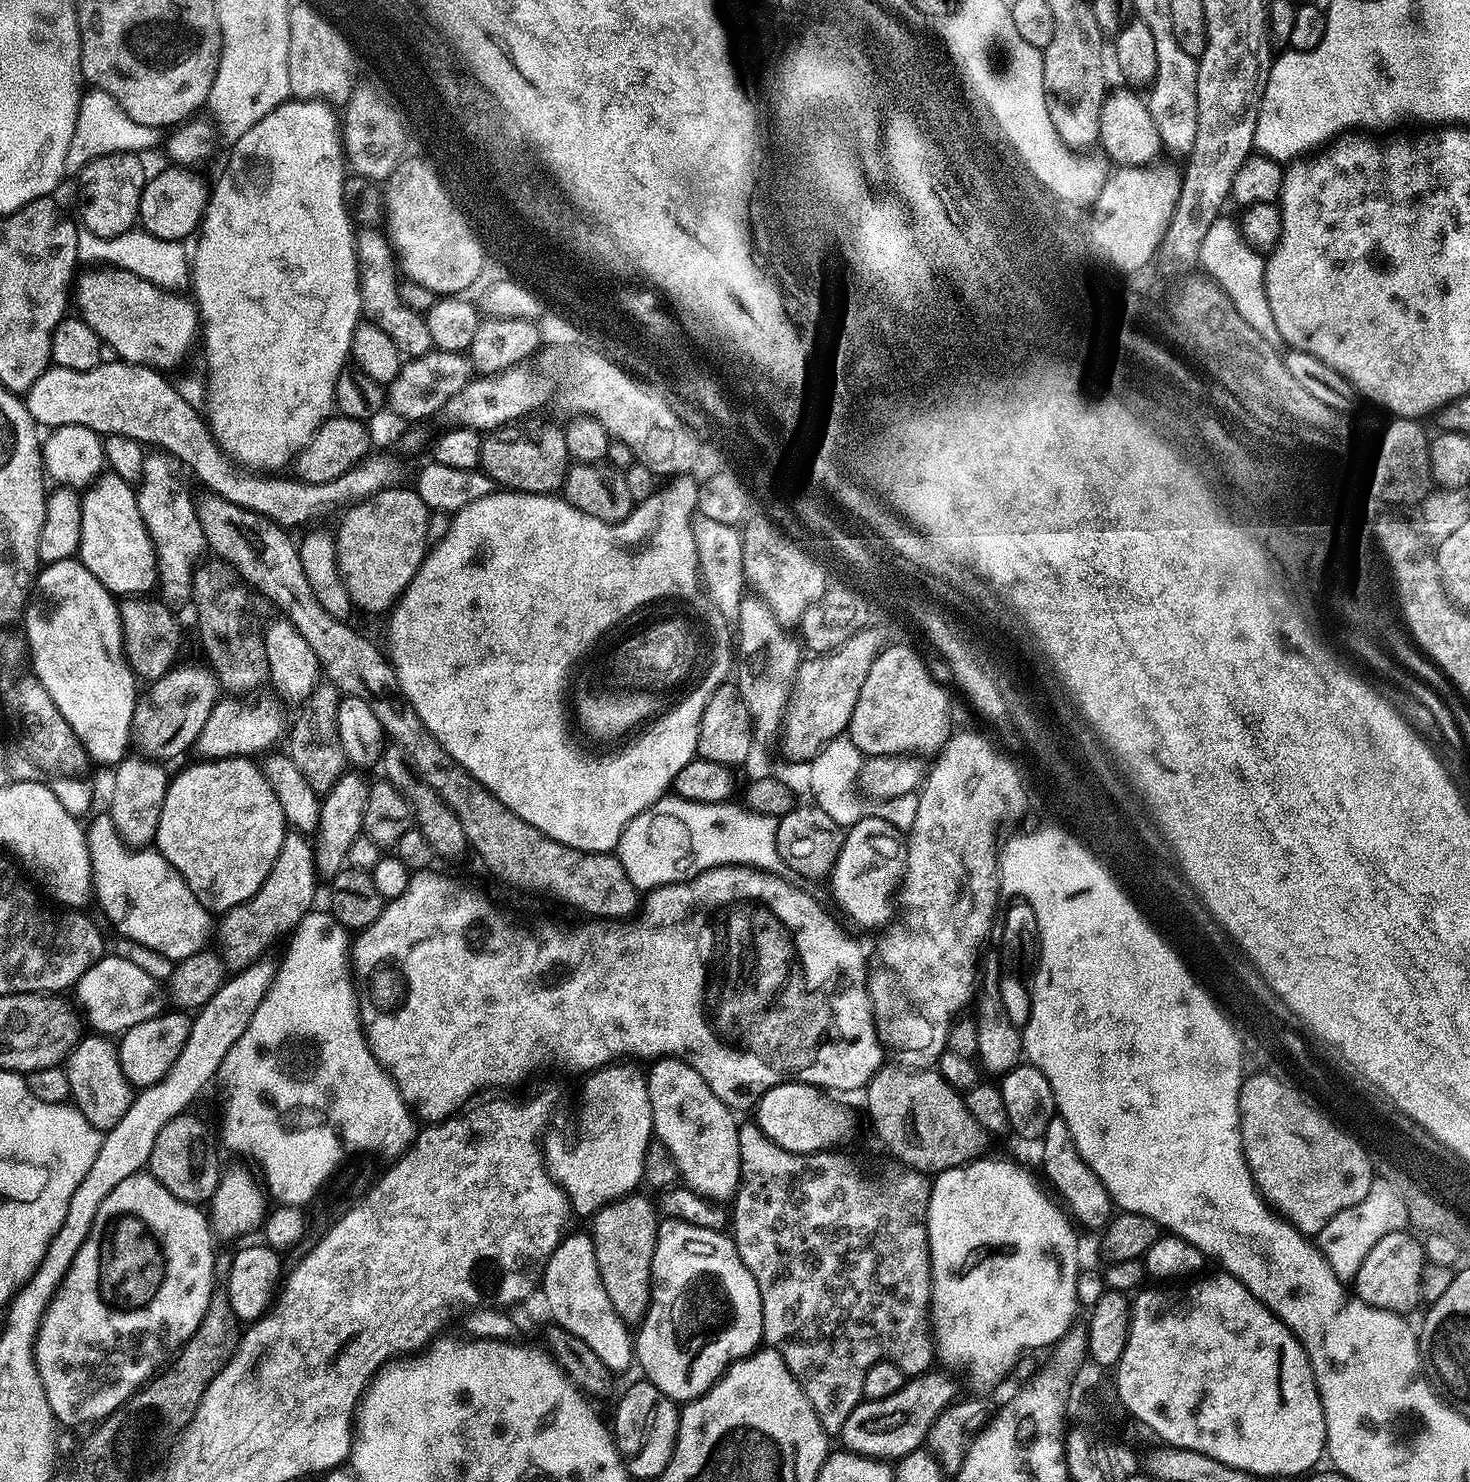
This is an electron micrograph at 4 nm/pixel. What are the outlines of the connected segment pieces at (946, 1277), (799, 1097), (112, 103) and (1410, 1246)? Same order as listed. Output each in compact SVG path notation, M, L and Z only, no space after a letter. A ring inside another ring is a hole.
M981 1158L972 1161L971 1164L963 1164L957 1168L951 1168L945 1172L935 1173L934 1179L932 1180L932 1193L930 1194L930 1206L928 1207L928 1249L930 1250L930 1266L932 1267L932 1301L930 1303L930 1331L932 1333L932 1343L934 1345L934 1356L937 1361L940 1360L945 1364L943 1367L947 1369L949 1373L957 1374L961 1372L962 1375L968 1379L968 1384L973 1388L973 1393L984 1394L987 1388L992 1388L995 1384L1000 1384L1008 1376L1008 1371L1015 1366L1020 1360L1020 1355L1023 1354L1027 1348L1032 1348L1035 1344L1045 1344L1045 1346L1051 1346L1064 1336L1068 1332L1069 1328L1072 1327L1074 1319L1076 1317L1076 1311L1078 1311L1078 1305L1076 1302L1076 1273L1080 1271L1082 1267L1082 1261L1080 1261L1080 1248L1076 1245L1076 1232L1072 1229L1073 1221L1070 1219L1069 1213L1065 1211L1063 1207L1051 1195L1044 1196L1042 1189L1036 1185L1036 1180L1027 1172L1024 1168L1019 1168L1012 1160L988 1160L989 1158Z
M789 1082L779 1084L770 1090L756 1103L754 1109L755 1123L766 1133L775 1144L782 1146L782 1150L791 1152L823 1152L835 1149L852 1132L852 1112L844 1104L839 1104L825 1089L816 1088L813 1084L798 1084Z
M89 87L80 97L78 122L74 126L74 138L70 138L70 150L66 150L65 173L79 174L84 165L89 164L94 158L106 154L114 154L115 152L144 154L147 148L152 148L159 142L160 136L162 140L161 129L142 126L142 122L134 122L134 118L130 118L130 114L126 114L126 110L122 110L122 106L118 106L118 102L114 98L110 98L110 94L106 94L101 88Z
M1408 1230L1386 1234L1372 1247L1370 1254L1366 1254L1354 1281L1355 1295L1375 1308L1408 1314L1420 1300L1420 1279L1424 1276L1424 1264L1426 1257L1423 1243L1419 1239L1416 1241Z

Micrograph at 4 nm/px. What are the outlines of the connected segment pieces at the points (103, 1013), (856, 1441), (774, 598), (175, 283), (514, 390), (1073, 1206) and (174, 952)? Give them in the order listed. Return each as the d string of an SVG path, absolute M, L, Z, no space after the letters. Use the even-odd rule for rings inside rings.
M105 954L100 957L74 989L74 995L80 999L79 1007L83 1015L93 1024L100 1034L123 1034L128 1029L138 1026L138 1022L146 1022L150 1018L161 1015L165 1011L166 996L160 993L156 980L140 964L127 960L124 956Z
M929 1370L923 1376L911 1377L902 1386L902 1390L898 1390L898 1394L890 1394L890 1398L861 1399L860 1405L840 1427L838 1439L844 1443L841 1445L847 1451L885 1462L895 1462L921 1447L927 1441L928 1430L934 1418L958 1396L956 1384L952 1381L955 1379L943 1371L936 1371Z
M754 520L746 530L740 530L740 537L745 585L751 589L757 600L770 608L778 623L788 625L800 616L805 604L820 596L823 576L819 568L807 557L801 556L786 539L780 539L764 520Z
M143 230L124 232L109 240L100 240L93 232L84 232L80 237L80 255L88 262L103 262L113 268L125 268L130 274L138 274L155 288L165 290L184 290L190 284L190 252L178 240L154 238L154 234Z
M509 370L507 372L497 372L495 374L480 374L469 380L450 402L446 402L438 413L438 420L444 423L445 429L450 428L469 428L481 434L496 431L501 426L511 425L518 416L528 412L532 408L532 384L528 381L528 376L524 370Z
M1059 1114L1052 1117L1050 1126L1046 1126L1038 1147L1040 1147L1040 1164L1044 1167L1044 1176L1056 1187L1055 1195L1063 1201L1067 1211L1077 1221L1080 1219L1088 1228L1104 1229L1114 1215L1112 1199L1106 1186L1102 1186L1102 1178L1098 1178L1098 1174L1090 1170L1082 1154L1078 1154L1078 1146L1074 1138L1070 1138L1070 1126L1066 1126L1066 1122Z
M151 847L132 850L132 860L96 860L96 873L92 875L92 892L94 900L100 903L105 918L116 927L118 935L165 956L166 959L172 960L171 962L185 960L201 951L207 945L204 943L208 940L208 931L211 928L213 931L214 928L213 917L208 909L202 906L202 902L194 898L182 874L178 874L178 870L170 866L170 862L161 852Z

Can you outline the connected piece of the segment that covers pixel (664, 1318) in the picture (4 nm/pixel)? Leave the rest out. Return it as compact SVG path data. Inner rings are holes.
M661 1219L658 1238L656 1239L656 1249L654 1250L654 1262L652 1263L652 1301L648 1307L644 1323L639 1325L634 1336L634 1360L638 1366L640 1363L641 1370L645 1372L641 1373L646 1377L648 1383L658 1386L658 1390L662 1390L662 1394L666 1394L671 1400L677 1402L697 1400L703 1392L709 1392L715 1386L716 1381L723 1376L730 1365L742 1358L751 1356L753 1352L757 1351L761 1347L763 1338L762 1298L758 1290L758 1282L754 1282L754 1274L750 1274L750 1270L746 1270L746 1266L736 1249L736 1242L731 1235L724 1232L715 1232L702 1226L687 1224L681 1220Z

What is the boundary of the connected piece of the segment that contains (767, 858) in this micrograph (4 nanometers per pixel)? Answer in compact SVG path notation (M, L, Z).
M665 794L624 827L614 855L626 870L630 882L639 890L693 880L706 869L719 868L722 864L747 864L750 868L780 874L785 867L776 845L776 822L777 817L753 812L740 802L703 804Z

